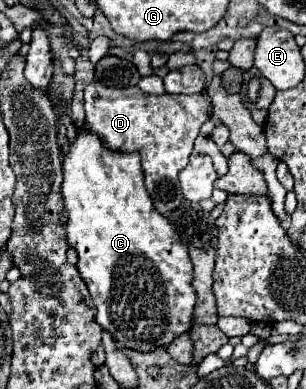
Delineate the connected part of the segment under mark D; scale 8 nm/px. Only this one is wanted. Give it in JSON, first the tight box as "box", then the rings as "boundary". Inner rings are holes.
{"box":[85,81,211,213],"boundary":[[[97,81],[85,87],[85,113],[87,127],[101,137],[107,149],[113,151],[139,151],[145,187],[157,207],[159,213],[169,213],[183,203],[183,195],[179,193],[179,171],[189,163],[189,155],[193,151],[193,143],[199,135],[201,125],[207,121],[207,101],[209,101],[209,117],[211,117],[211,99],[207,93],[199,95],[145,95],[139,87],[115,89],[105,87]]]}

